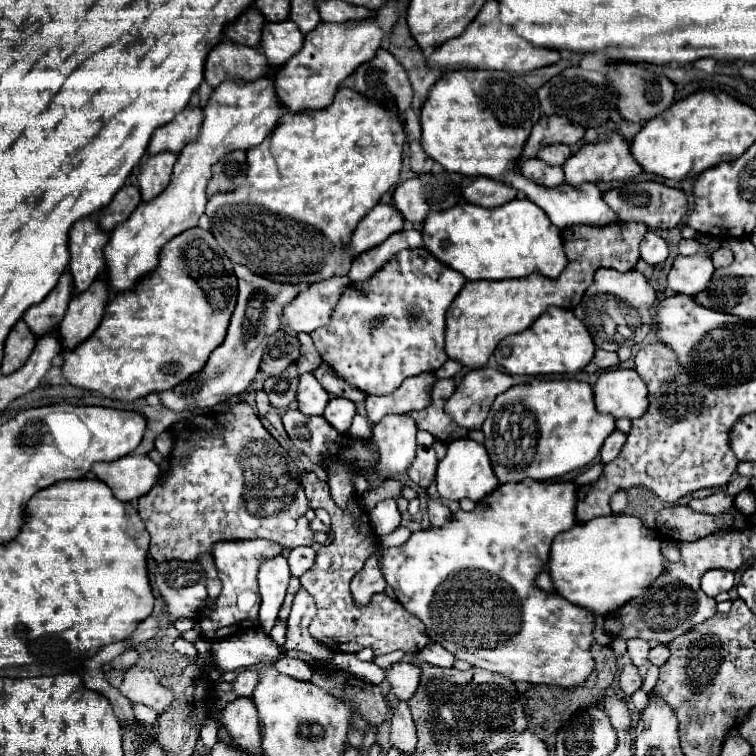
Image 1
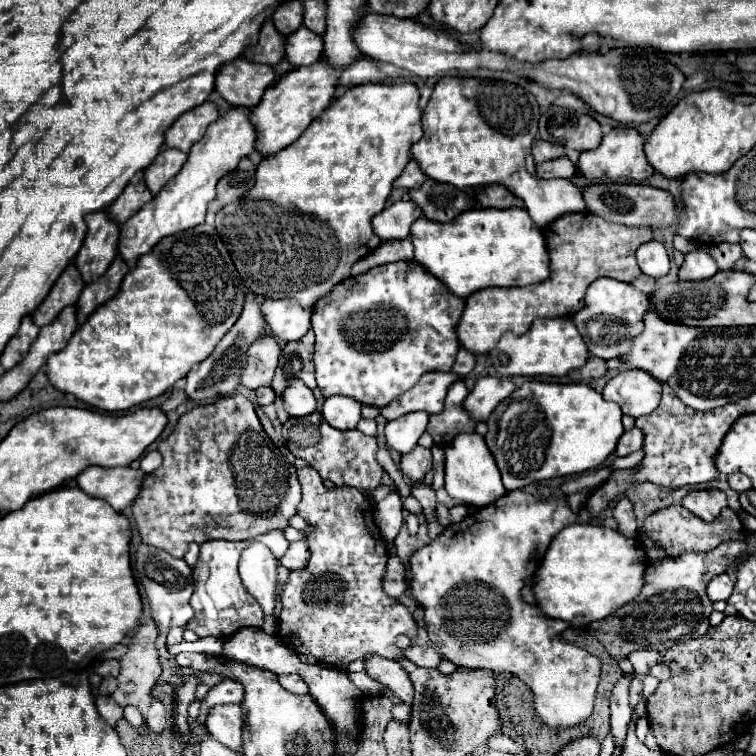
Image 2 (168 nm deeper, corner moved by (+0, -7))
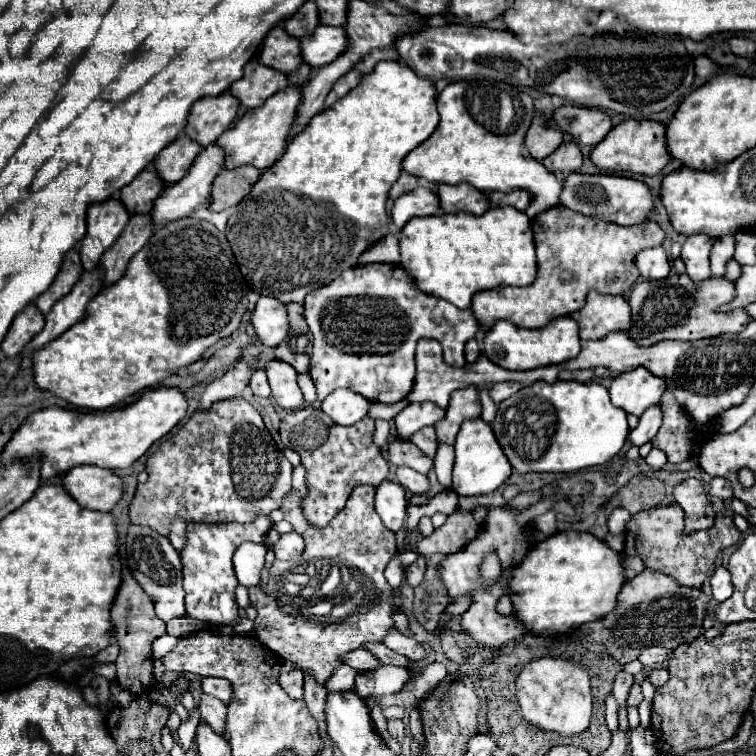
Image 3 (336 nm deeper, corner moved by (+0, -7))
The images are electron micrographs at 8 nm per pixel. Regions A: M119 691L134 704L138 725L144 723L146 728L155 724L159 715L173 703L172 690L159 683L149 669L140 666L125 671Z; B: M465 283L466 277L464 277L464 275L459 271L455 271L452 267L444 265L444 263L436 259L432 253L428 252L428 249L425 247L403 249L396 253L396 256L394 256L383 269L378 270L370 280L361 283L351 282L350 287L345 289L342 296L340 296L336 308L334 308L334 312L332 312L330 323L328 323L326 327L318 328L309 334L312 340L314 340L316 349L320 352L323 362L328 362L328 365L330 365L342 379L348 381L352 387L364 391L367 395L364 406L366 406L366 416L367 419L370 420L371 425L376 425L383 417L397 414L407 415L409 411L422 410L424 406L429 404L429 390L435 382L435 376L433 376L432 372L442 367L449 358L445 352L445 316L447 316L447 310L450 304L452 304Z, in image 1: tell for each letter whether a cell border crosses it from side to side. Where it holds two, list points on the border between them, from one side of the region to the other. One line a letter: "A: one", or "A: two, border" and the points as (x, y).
A: two, border (134, 704), (139, 703), (149, 706), (158, 715)
B: two, border (431, 373), (427, 371), (408, 376), (393, 390), (385, 394), (367, 395)

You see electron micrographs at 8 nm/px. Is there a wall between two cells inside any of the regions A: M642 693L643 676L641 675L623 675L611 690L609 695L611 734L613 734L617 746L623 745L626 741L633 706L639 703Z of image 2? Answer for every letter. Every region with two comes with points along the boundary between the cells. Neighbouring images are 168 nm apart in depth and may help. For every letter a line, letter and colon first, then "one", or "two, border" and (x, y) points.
A: two, border (633, 675), (628, 686), (628, 701), (632, 707)

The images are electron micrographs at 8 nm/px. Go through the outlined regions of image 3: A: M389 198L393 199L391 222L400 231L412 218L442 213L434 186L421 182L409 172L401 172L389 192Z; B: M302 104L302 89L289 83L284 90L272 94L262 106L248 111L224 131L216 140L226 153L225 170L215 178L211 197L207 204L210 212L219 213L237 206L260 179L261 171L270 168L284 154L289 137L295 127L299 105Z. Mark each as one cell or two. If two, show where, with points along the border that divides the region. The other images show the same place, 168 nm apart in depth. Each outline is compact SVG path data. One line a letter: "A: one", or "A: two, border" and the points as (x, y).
A: two, border (420, 181), (415, 190), (402, 193), (393, 201)
B: two, border (225, 169), (248, 164), (255, 166), (260, 171)

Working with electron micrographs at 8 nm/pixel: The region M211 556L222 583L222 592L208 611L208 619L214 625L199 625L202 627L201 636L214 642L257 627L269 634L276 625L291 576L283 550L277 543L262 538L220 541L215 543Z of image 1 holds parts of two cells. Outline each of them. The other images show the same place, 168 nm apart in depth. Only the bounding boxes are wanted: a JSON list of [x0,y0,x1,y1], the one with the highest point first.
[[199,538,283,642],[257,554,291,634]]

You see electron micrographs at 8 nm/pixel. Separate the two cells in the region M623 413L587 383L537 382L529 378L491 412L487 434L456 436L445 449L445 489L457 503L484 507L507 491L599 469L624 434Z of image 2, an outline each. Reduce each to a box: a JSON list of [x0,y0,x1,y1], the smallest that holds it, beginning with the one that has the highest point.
[[485,378,624,490],[445,432,507,508]]

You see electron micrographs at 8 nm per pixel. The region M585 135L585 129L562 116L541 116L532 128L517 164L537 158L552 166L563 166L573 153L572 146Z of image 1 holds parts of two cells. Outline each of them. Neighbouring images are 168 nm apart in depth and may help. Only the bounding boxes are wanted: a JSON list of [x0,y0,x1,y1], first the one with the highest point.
[[517,115,585,164],[537,144,573,166]]

